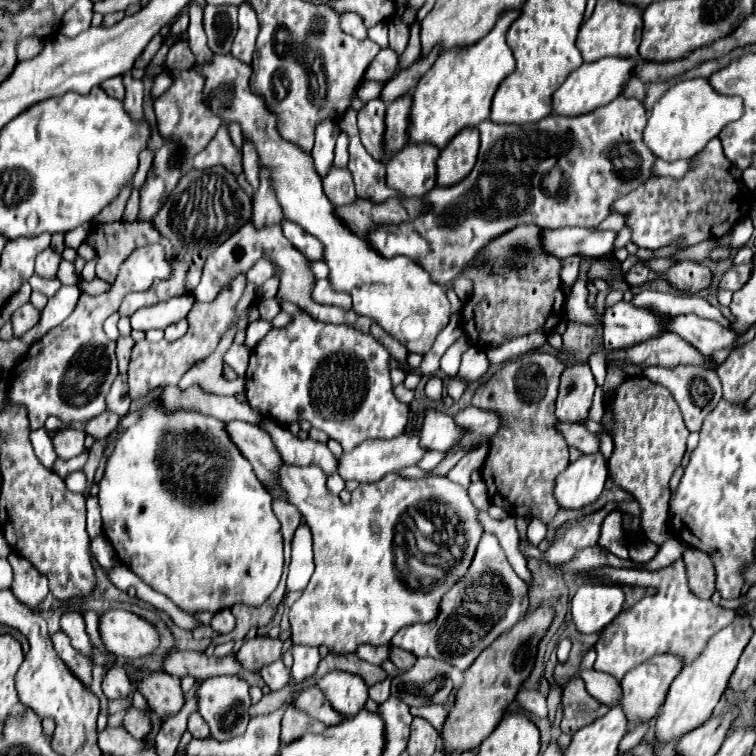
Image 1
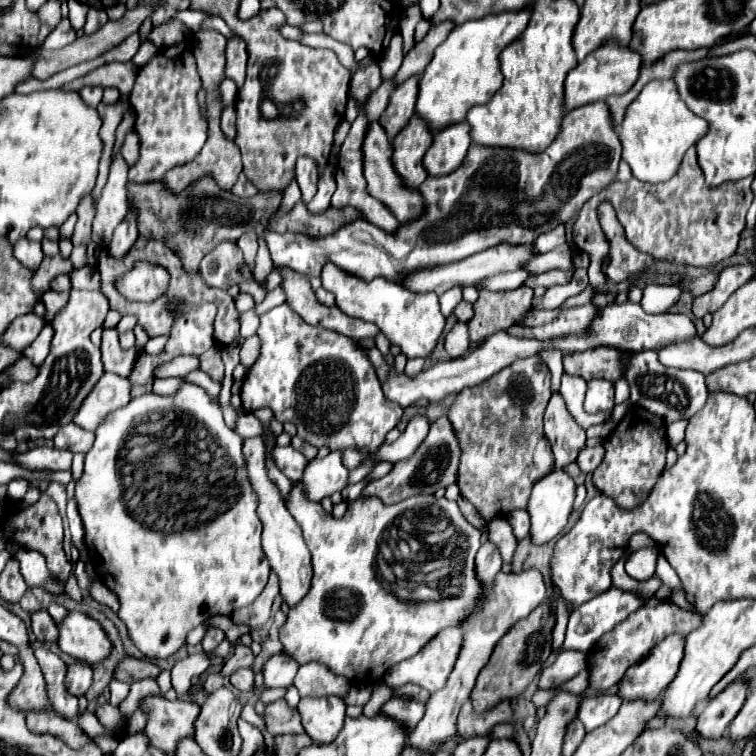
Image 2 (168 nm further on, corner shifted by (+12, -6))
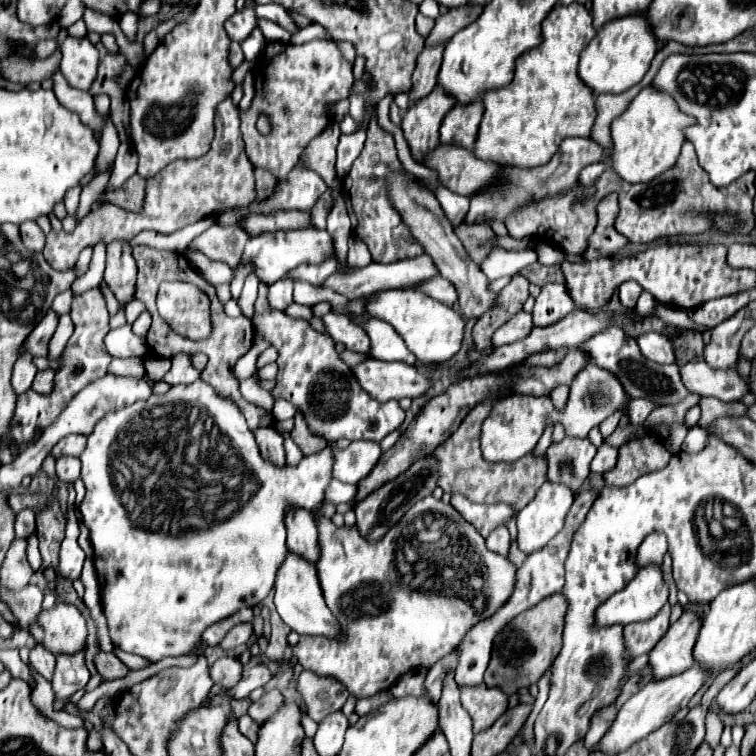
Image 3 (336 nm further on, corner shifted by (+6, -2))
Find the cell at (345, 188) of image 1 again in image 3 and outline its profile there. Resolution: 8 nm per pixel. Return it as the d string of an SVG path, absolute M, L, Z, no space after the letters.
M324 193L324 195L318 199L318 203L312 207L312 211L310 211L310 215L312 215L310 225L312 225L312 227L322 227L322 229L326 229L326 217L328 217L332 205L334 205L332 195L330 195L330 193Z

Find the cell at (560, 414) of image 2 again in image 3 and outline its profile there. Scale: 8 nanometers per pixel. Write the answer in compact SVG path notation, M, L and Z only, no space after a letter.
M566 437L558 445L550 445L546 451L548 461L548 481L562 483L576 491L590 475L590 461L596 455L596 447L588 439Z

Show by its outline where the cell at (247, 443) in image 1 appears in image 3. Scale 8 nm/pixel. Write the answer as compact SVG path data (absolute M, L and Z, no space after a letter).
M288 553L286 561L280 567L276 577L276 595L274 595L274 605L282 621L296 631L298 635L318 635L318 637L328 637L328 639L338 639L340 637L340 623L332 615L332 611L326 607L320 581L316 575L316 567L304 561L302 557Z

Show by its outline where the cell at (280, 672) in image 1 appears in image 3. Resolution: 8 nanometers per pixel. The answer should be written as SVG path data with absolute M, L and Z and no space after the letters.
M224 655L210 665L210 679L222 687L234 687L242 679L242 663L230 655Z

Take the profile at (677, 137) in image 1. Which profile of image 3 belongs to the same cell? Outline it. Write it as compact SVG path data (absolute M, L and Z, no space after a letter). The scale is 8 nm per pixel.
M650 87L642 89L628 109L614 119L610 125L612 131L612 169L628 183L648 183L666 169L670 169L680 153L684 143L684 129L692 125L694 119L684 115L674 99L666 93L654 91Z

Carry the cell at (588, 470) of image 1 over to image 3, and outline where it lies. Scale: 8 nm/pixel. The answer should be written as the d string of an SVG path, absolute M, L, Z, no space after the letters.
M544 483L534 501L518 513L516 543L522 553L530 555L542 549L564 527L566 513L574 501L574 493L562 483Z

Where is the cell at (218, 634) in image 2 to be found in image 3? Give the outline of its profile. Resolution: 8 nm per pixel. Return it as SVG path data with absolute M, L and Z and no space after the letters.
M242 623L242 625L236 625L236 627L232 627L228 631L228 635L220 643L220 647L224 651L232 651L232 649L236 649L240 645L246 645L250 641L250 637L252 637L252 623Z

